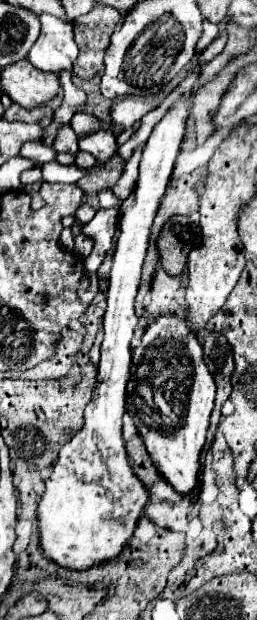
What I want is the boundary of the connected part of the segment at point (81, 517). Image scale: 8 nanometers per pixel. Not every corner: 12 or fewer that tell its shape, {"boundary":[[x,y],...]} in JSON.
{"boundary":[[190,96],[120,216],[98,382],[38,502],[58,566],[120,556],[148,504],[124,450],[134,296]]}

